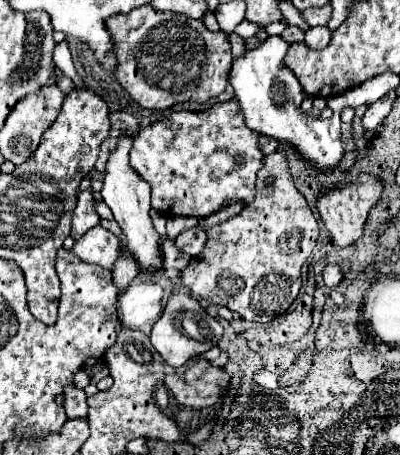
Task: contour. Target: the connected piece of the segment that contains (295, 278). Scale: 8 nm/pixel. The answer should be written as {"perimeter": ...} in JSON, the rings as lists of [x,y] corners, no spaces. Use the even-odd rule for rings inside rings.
{"perimeter":[[[285,151],[271,153],[263,159],[263,167],[257,175],[255,199],[239,215],[207,229],[207,245],[183,269],[181,285],[189,289],[193,297],[199,295],[201,299],[207,299],[215,305],[223,305],[239,313],[241,319],[267,323],[273,317],[283,315],[287,307],[295,301],[301,287],[301,265],[311,255],[317,237],[319,237],[317,221],[305,197],[299,193],[299,189],[293,183],[293,175],[289,173],[287,153]]]}

